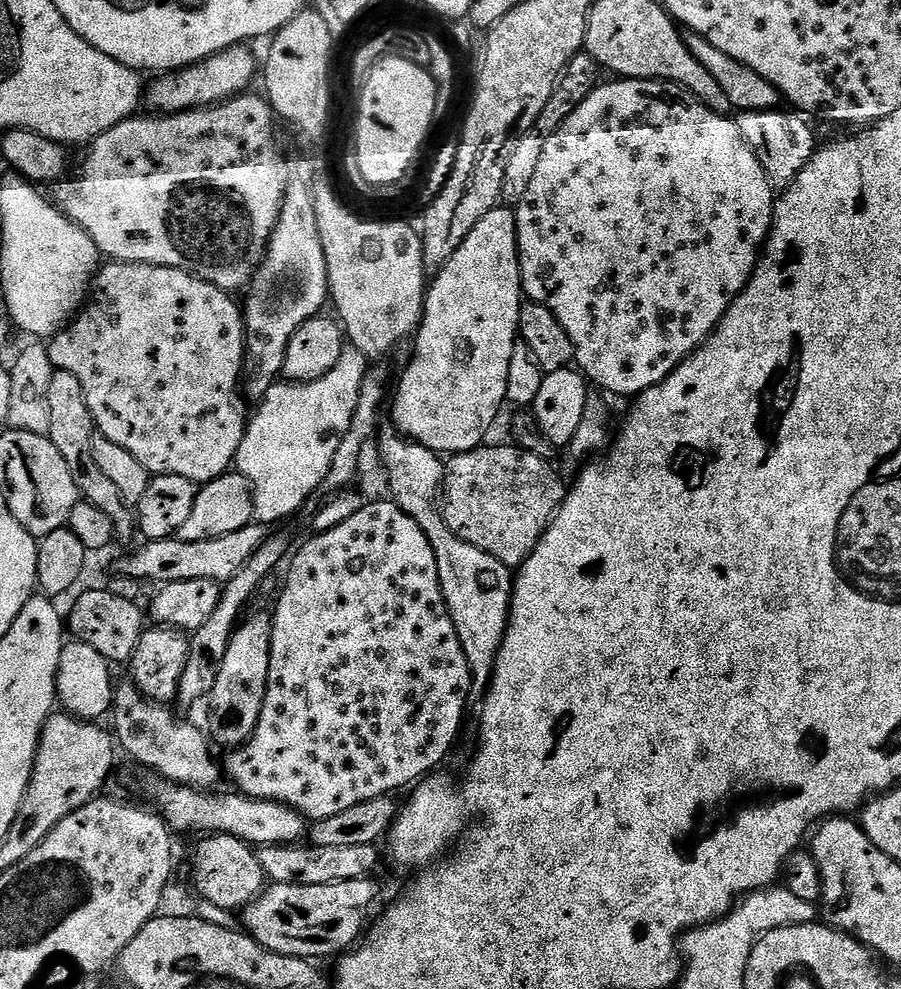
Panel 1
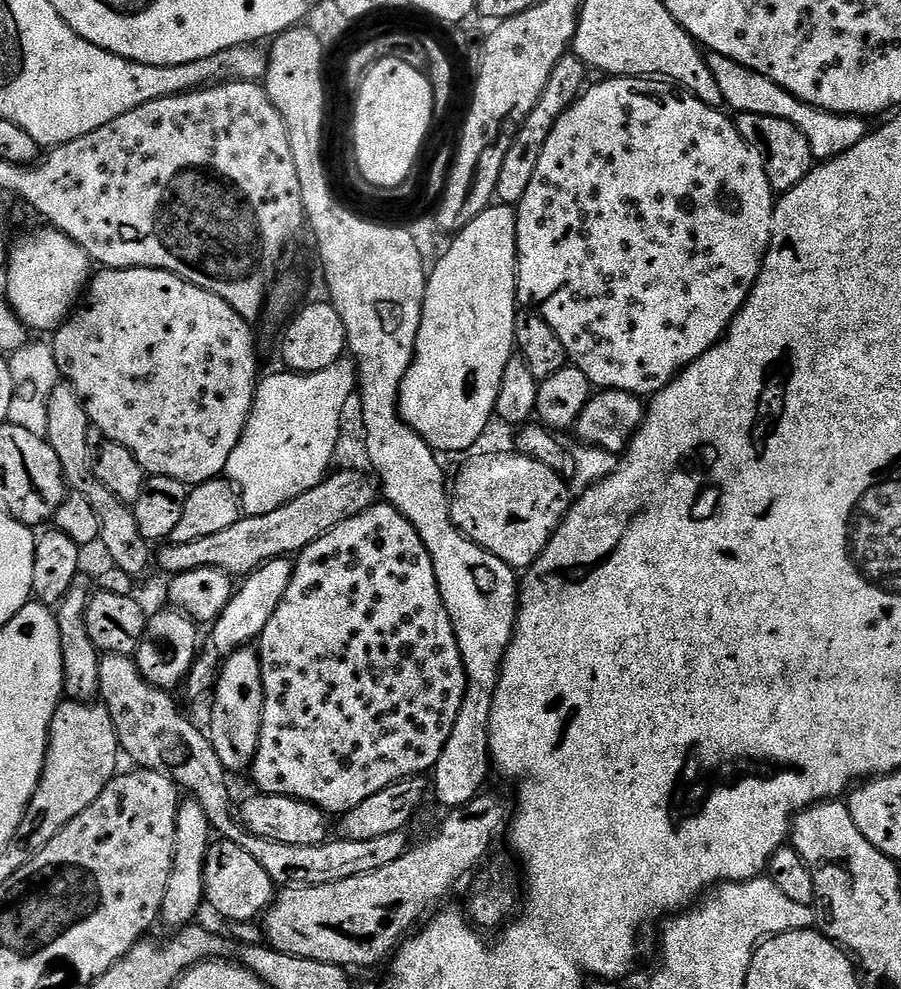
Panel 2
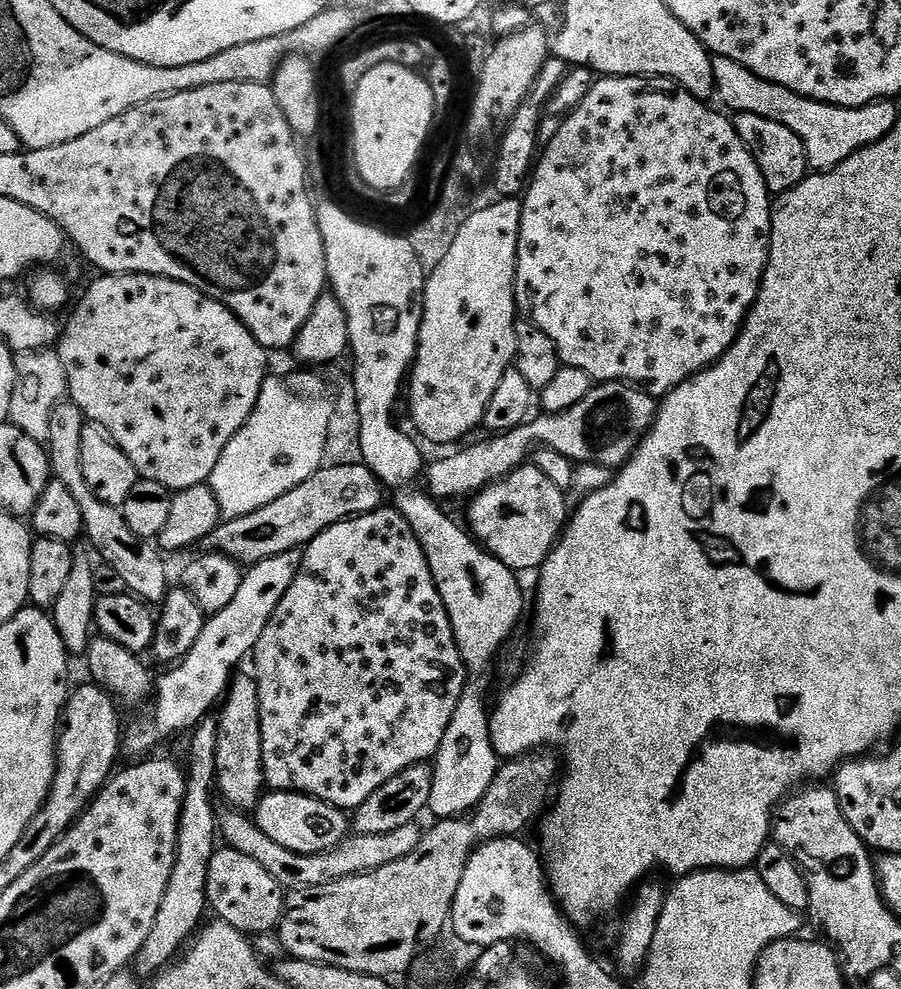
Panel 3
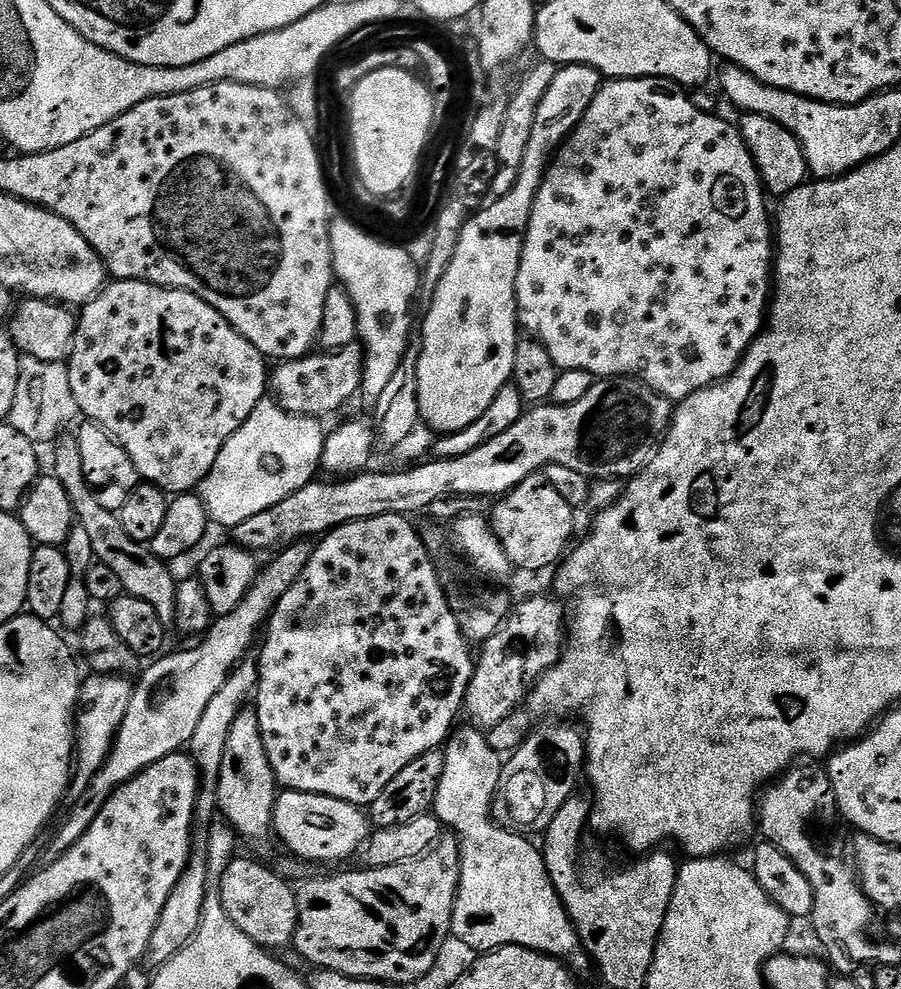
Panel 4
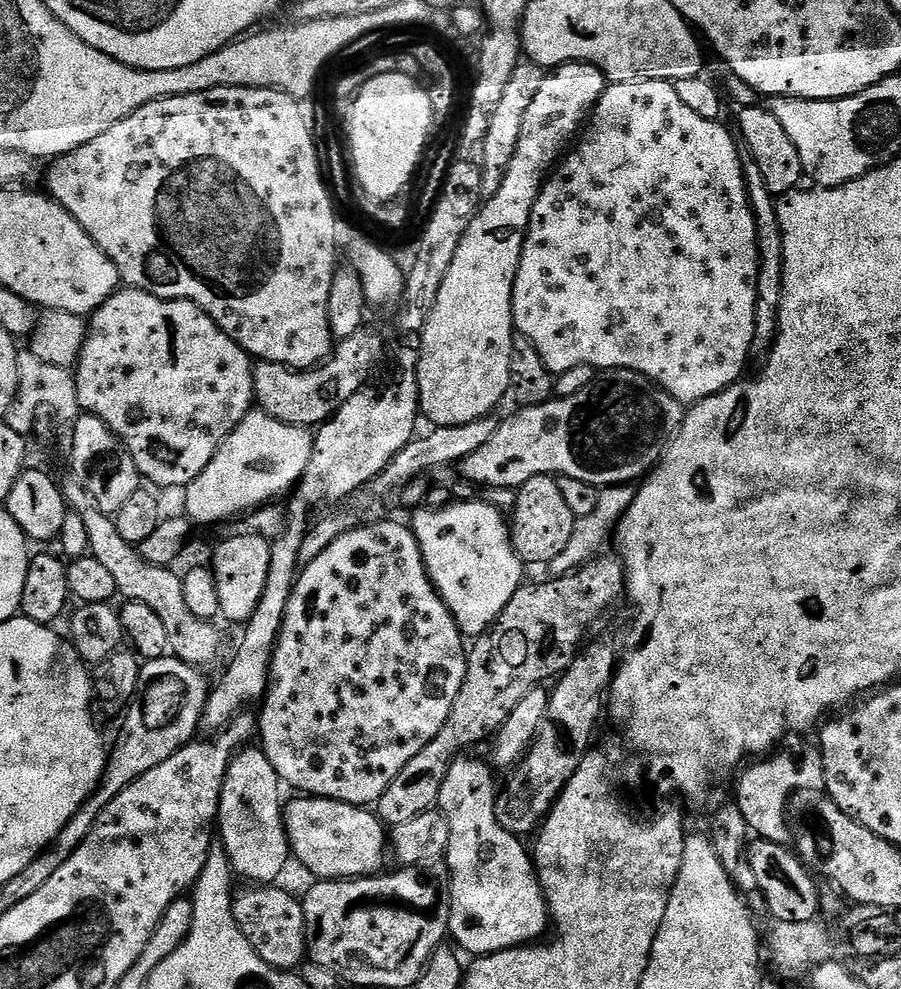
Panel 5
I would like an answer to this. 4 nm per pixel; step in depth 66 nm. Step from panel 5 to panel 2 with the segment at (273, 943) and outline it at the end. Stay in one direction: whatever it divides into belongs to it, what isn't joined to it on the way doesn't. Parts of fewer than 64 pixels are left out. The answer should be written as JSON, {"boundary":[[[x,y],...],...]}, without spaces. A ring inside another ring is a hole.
{"boundary":[[[217,839],[208,847],[206,854],[206,866],[204,867],[204,899],[207,907],[212,907],[220,916],[225,916],[228,920],[237,920],[238,923],[244,924],[247,920],[263,917],[276,899],[278,889],[275,882],[262,870],[262,866],[251,854],[246,854],[242,846],[234,846],[234,842],[229,840]]]}

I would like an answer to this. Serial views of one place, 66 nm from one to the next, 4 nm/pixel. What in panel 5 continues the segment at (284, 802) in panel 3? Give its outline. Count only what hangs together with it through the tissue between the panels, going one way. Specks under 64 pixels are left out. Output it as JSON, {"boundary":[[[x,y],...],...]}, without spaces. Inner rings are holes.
{"boundary":[[[301,795],[283,805],[284,829],[288,835],[291,855],[308,868],[317,881],[359,880],[361,876],[377,875],[385,867],[386,825],[375,811],[341,800]]]}

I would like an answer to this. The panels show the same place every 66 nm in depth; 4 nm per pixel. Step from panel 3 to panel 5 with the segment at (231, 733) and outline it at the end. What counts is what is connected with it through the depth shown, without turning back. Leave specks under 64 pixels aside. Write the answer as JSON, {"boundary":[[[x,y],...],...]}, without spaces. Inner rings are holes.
{"boundary":[[[259,746],[241,747],[228,763],[220,795],[218,838],[224,844],[224,853],[232,863],[233,873],[237,877],[245,876],[248,879],[245,881],[260,886],[279,881],[276,879],[283,874],[288,860],[290,864],[280,788],[280,776],[274,766],[270,766],[270,758],[266,758]]]}

